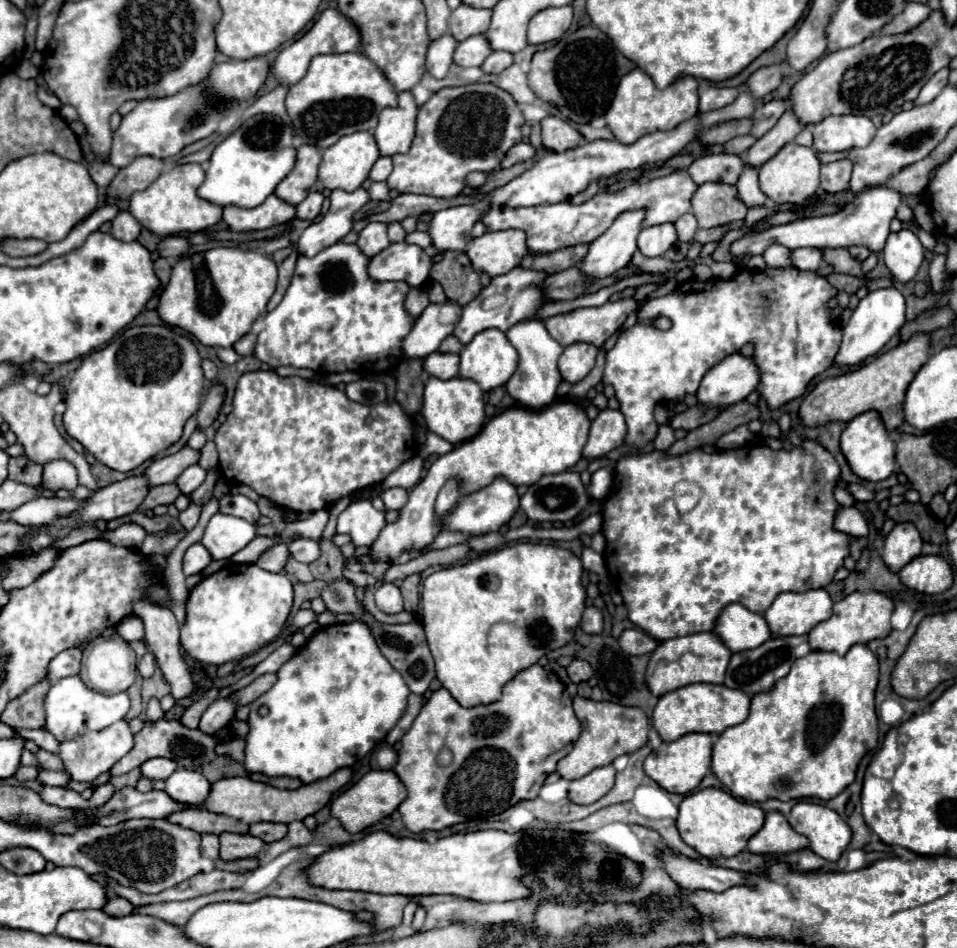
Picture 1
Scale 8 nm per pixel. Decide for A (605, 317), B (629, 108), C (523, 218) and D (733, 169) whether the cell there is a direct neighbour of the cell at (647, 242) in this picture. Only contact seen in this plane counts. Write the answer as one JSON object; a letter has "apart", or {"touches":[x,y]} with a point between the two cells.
{"A":"apart","B":"apart","C":{"touches":[658,224]},"D":"apart"}

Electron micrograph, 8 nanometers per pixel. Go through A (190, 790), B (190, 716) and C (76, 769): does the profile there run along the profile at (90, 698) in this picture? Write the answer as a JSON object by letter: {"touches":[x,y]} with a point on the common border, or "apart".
{"A":"apart","B":"apart","C":{"touches":[92,731]}}

